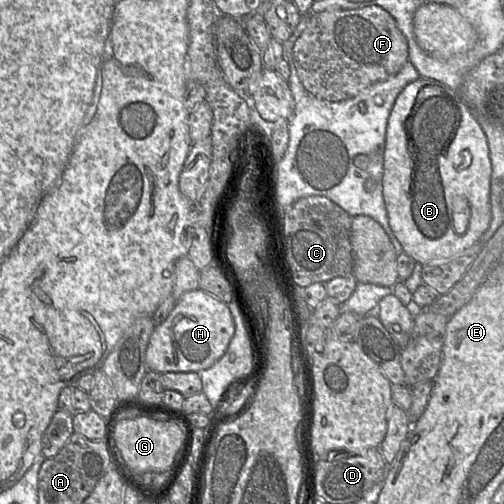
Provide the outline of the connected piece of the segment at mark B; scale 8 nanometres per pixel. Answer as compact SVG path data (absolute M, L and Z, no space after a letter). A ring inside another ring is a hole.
M419 77L406 85L397 96L388 118L383 165L383 197L388 214L388 223L395 237L400 242L403 251L413 258L415 262L428 264L434 259L450 258L480 241L481 236L485 233L491 221L490 180L492 166L486 134L478 123L474 112L462 99L459 91L454 91L440 81L424 77ZM456 197L464 197L469 204L468 225L463 234L457 233L453 226L453 201Z

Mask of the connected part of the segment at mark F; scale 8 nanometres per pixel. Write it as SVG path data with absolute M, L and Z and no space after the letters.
M377 5L314 14L296 40L293 61L303 87L315 97L342 101L399 72L409 61L408 43L392 15Z

